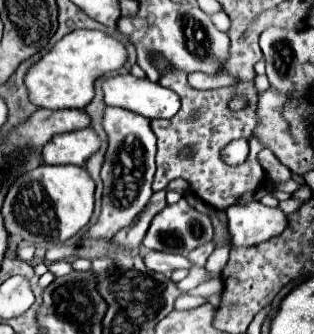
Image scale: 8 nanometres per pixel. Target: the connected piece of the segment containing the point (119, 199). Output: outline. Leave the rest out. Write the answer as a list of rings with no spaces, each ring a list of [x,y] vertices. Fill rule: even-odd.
[[[107,106],[103,112],[103,128],[109,136],[109,148],[105,152],[101,180],[103,180],[103,204],[99,220],[83,234],[83,240],[111,240],[121,228],[129,226],[135,216],[149,202],[155,176],[155,152],[157,138],[149,126],[149,120],[125,108]]]

